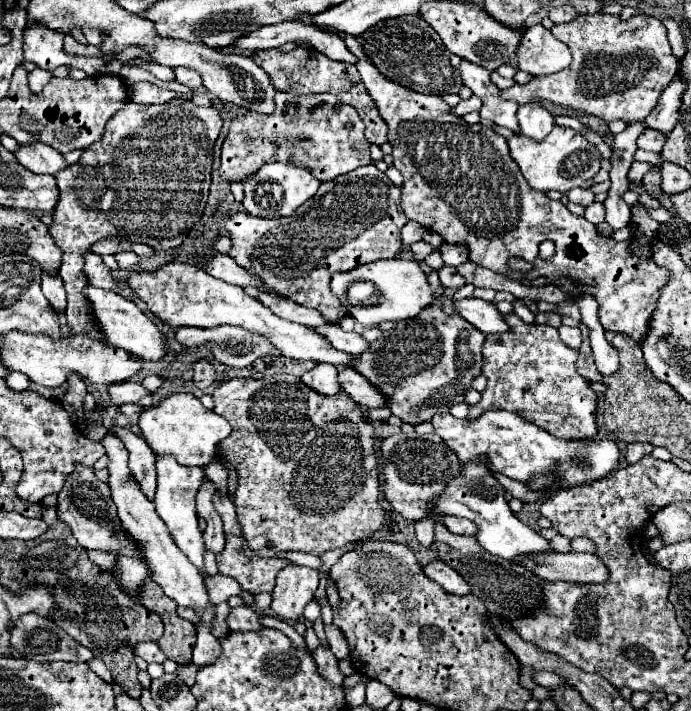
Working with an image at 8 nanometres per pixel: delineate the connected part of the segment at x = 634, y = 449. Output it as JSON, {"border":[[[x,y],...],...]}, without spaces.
{"border":[[[638,442],[638,444],[628,444],[628,450],[626,450],[626,460],[628,460],[628,464],[636,464],[638,460],[642,460],[644,456],[648,456],[652,452],[652,444],[648,444],[648,442]]]}

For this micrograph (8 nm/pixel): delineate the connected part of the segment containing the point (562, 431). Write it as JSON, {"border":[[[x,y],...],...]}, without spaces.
{"border":[[[514,312],[506,314],[504,322],[508,324],[508,332],[488,334],[482,346],[482,372],[488,376],[488,386],[482,392],[482,400],[470,408],[468,418],[494,408],[516,412],[558,438],[596,436],[598,396],[590,388],[590,382],[576,372],[578,350],[566,346],[552,326],[526,324]]]}

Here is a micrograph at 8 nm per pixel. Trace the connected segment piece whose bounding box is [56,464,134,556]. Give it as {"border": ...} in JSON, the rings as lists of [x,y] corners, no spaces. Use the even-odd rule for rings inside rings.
{"border":[[[82,464],[76,466],[76,470],[66,478],[64,488],[58,494],[56,508],[58,508],[58,518],[72,528],[72,534],[82,548],[134,556],[134,546],[128,546],[128,540],[120,534],[122,524],[120,524],[120,518],[116,516],[116,504],[112,502],[110,486],[104,482],[98,482],[94,468],[82,466]]]}

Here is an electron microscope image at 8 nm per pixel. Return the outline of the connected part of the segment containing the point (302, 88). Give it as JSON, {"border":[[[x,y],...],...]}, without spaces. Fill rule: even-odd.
{"border":[[[272,48],[272,50],[256,50],[252,54],[252,60],[264,68],[264,72],[270,76],[270,82],[276,90],[282,92],[292,92],[292,94],[314,94],[314,92],[330,92],[334,96],[338,96],[342,102],[356,106],[360,118],[366,124],[366,138],[372,144],[382,146],[386,142],[386,134],[388,134],[388,126],[386,122],[380,118],[376,104],[372,102],[372,98],[368,98],[368,92],[364,90],[364,84],[360,82],[360,74],[356,70],[354,64],[348,62],[338,62],[338,60],[330,60],[328,56],[324,56],[318,50],[306,50],[306,48],[296,48],[292,52],[282,52],[280,48]]]}

